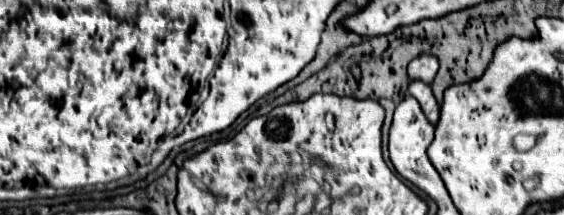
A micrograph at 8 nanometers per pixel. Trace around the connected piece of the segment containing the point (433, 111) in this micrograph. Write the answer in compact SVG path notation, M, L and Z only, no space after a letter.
M409 81L409 89L407 91L419 101L423 113L435 125L437 119L439 119L439 105L437 105L437 101L435 101L435 97L431 93L431 87L427 83L423 83L423 81Z

